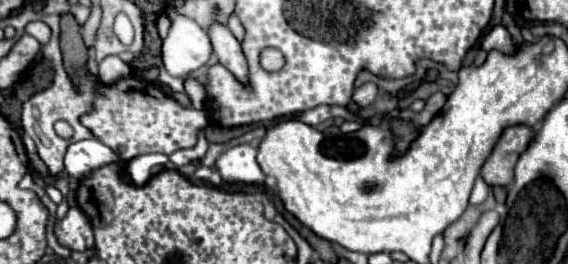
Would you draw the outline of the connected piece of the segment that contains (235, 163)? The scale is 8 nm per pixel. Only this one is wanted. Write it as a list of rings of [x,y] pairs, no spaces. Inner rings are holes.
[[[236,145],[224,151],[216,169],[224,181],[242,181],[242,183],[264,183],[264,173],[256,163],[256,149],[250,145]]]

